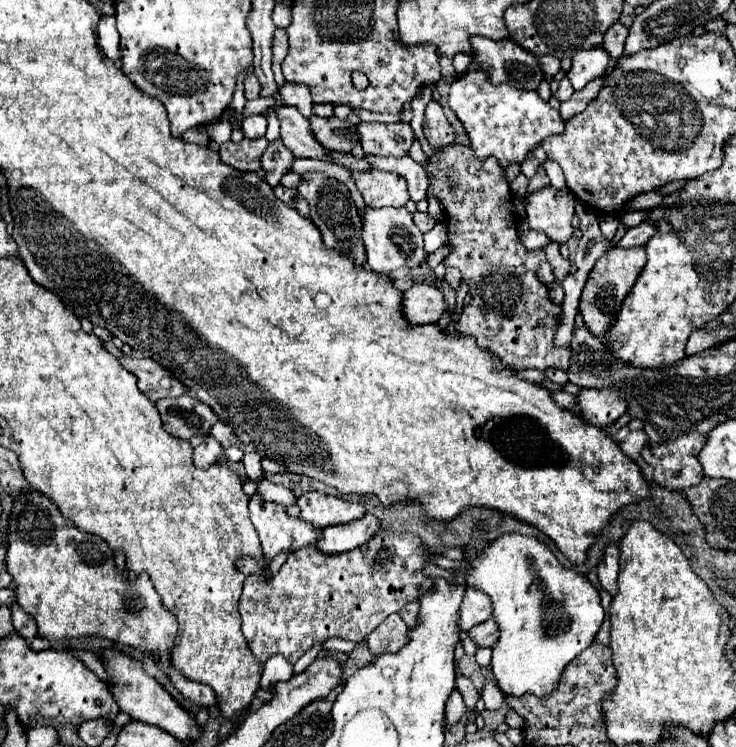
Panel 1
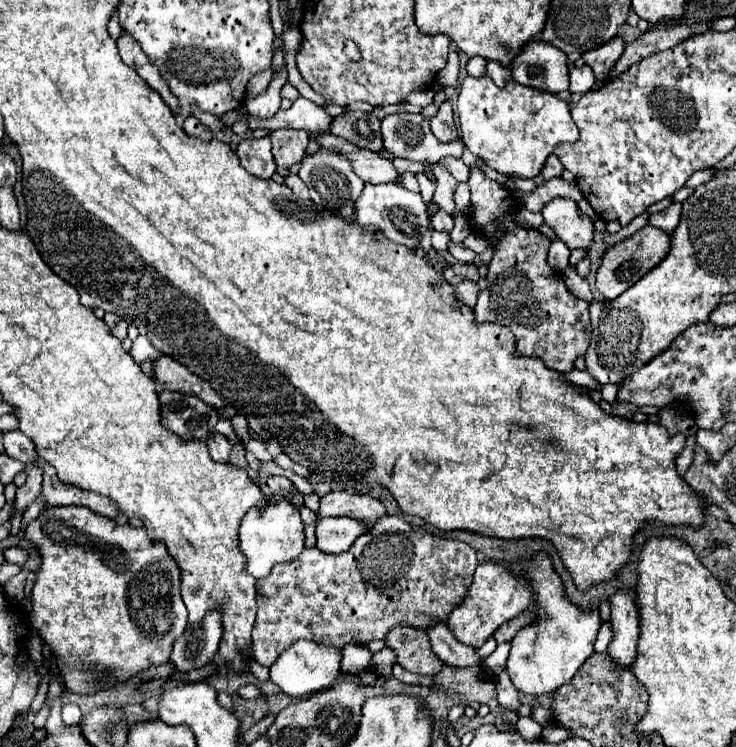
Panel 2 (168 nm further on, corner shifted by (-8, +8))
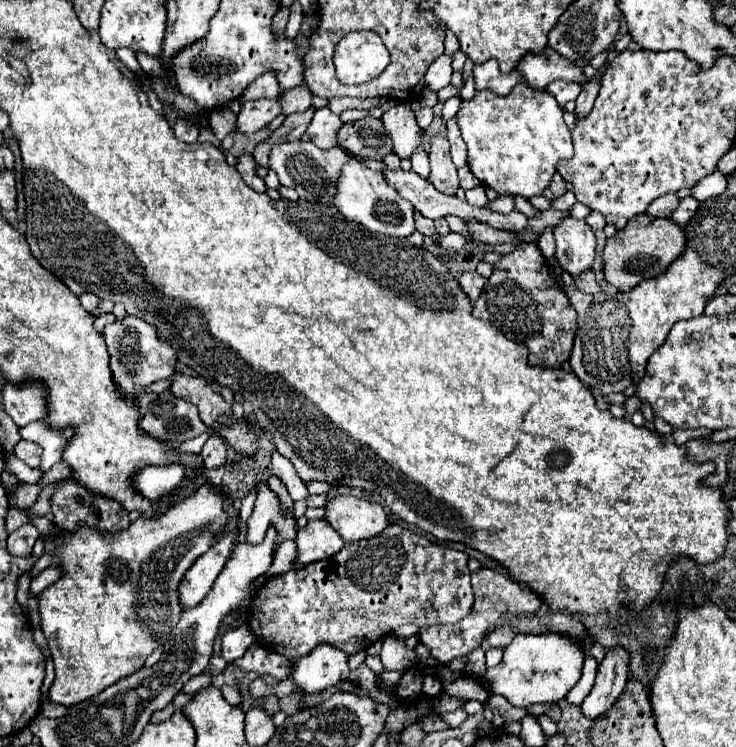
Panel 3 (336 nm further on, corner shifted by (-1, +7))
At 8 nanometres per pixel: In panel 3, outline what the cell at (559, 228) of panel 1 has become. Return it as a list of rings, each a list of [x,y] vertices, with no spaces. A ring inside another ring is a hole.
[[[565,217],[555,227],[557,241],[557,261],[561,269],[565,269],[573,279],[577,279],[583,271],[593,267],[597,239],[593,229],[579,219]]]

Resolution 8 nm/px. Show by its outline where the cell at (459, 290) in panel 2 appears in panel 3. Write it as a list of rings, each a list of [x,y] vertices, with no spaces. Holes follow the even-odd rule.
[[[473,271],[473,273],[463,273],[461,279],[459,279],[459,285],[461,285],[463,291],[469,295],[471,301],[477,301],[477,297],[479,297],[481,291],[483,291],[485,281],[487,281],[485,277],[481,277],[481,275],[477,275],[477,273]]]

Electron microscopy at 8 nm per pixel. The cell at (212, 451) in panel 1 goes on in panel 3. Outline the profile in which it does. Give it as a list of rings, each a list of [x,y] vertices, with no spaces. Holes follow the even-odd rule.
[[[211,433],[211,437],[207,439],[207,443],[203,445],[201,457],[203,457],[205,469],[223,467],[225,461],[227,461],[227,445],[225,445],[225,441],[217,433]]]

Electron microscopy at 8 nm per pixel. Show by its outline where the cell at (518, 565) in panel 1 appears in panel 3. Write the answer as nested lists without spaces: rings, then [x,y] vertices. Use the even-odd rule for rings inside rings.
[[[557,633],[517,635],[515,641],[511,641],[511,645],[505,649],[501,663],[493,669],[487,669],[483,685],[489,693],[503,695],[515,707],[529,707],[535,703],[557,703],[579,681],[583,661],[583,645],[569,637]]]

